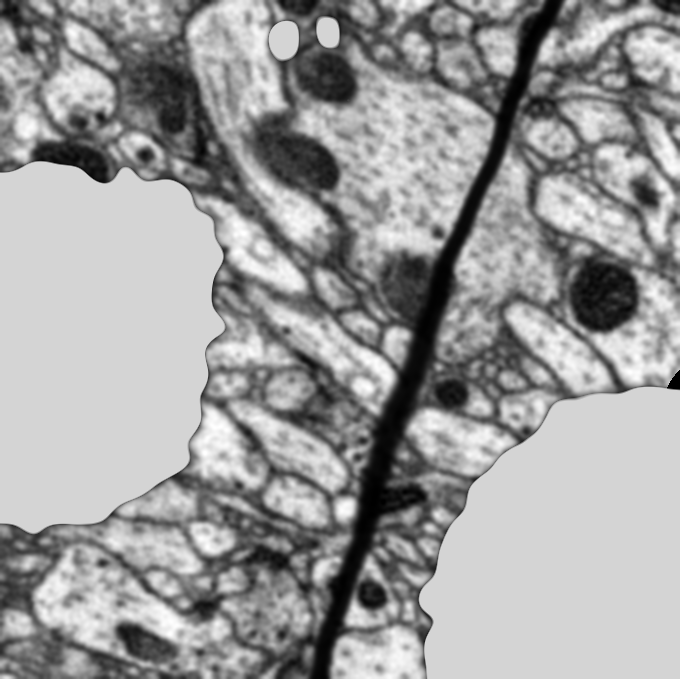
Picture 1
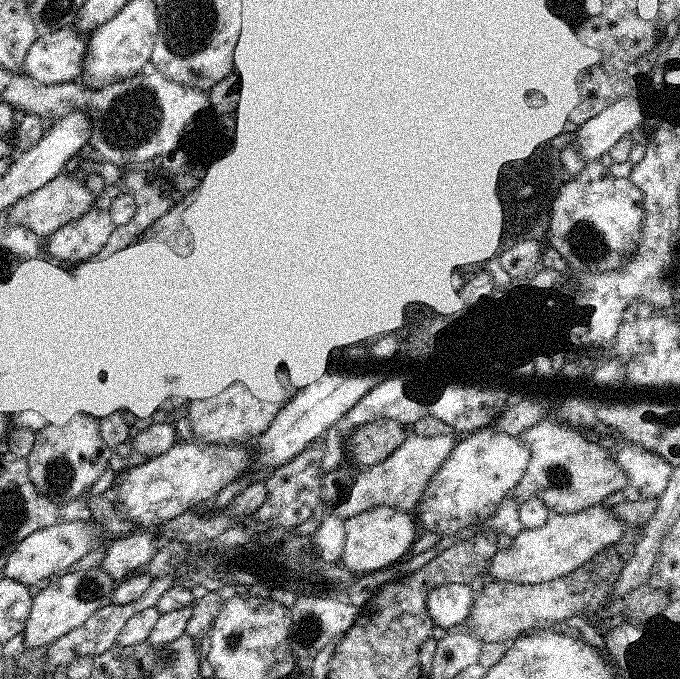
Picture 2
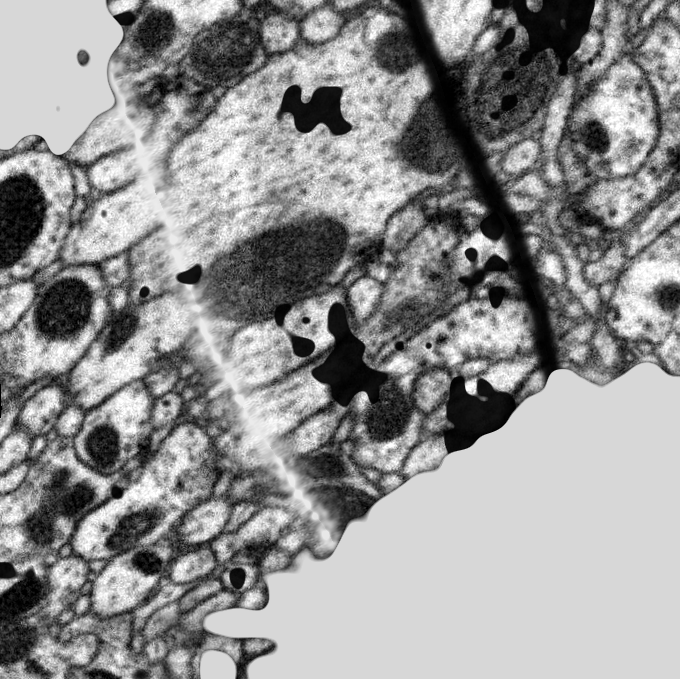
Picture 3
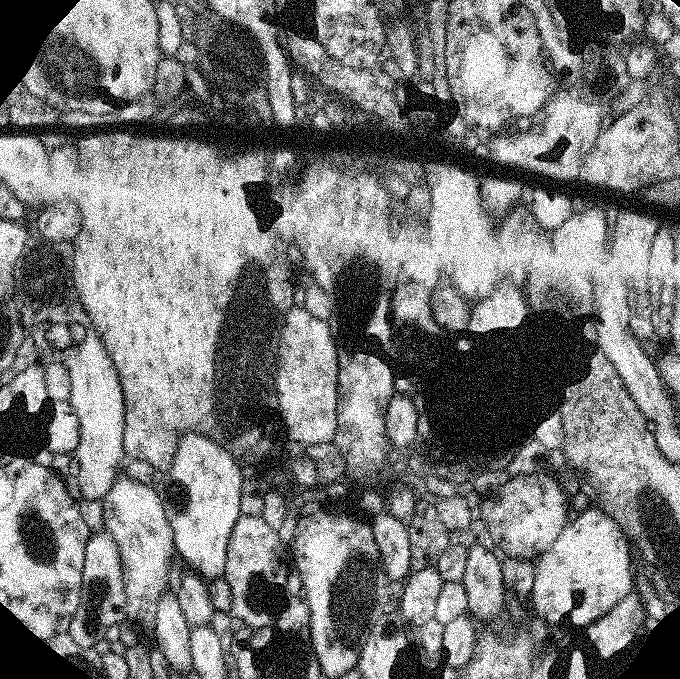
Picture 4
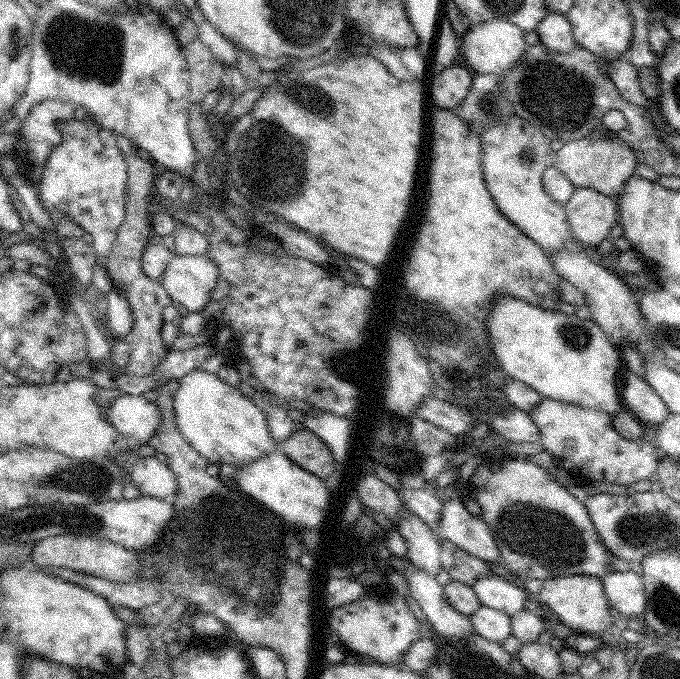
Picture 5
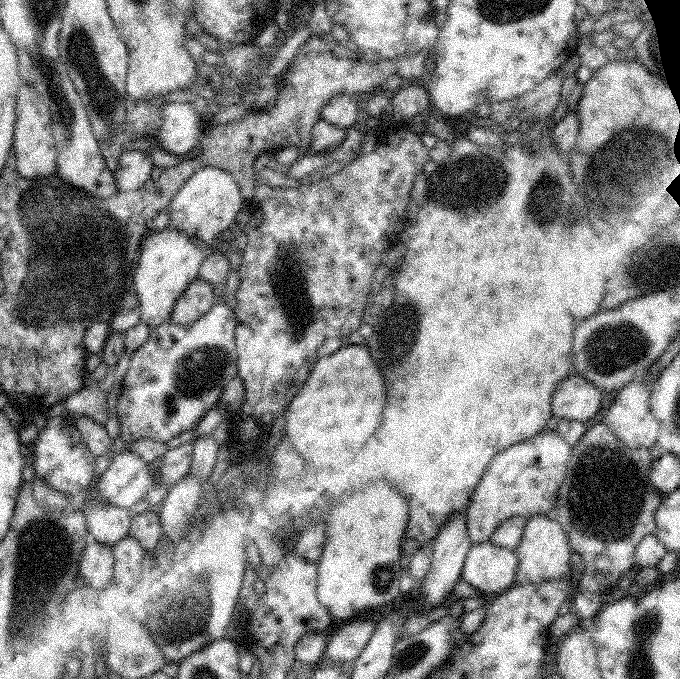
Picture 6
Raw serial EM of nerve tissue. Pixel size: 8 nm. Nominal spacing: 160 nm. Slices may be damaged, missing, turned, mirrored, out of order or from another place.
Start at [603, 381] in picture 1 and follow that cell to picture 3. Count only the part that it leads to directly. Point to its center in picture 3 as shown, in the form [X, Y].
[136, 338]

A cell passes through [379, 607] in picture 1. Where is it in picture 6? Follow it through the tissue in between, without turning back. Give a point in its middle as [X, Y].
[62, 460]

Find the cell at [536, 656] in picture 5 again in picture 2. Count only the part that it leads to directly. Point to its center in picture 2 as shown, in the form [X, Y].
[169, 628]

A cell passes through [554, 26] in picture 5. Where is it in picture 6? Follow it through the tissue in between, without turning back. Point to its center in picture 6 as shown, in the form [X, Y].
[666, 472]

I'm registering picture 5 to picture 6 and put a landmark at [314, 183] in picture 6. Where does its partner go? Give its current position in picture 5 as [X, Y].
[214, 299]

